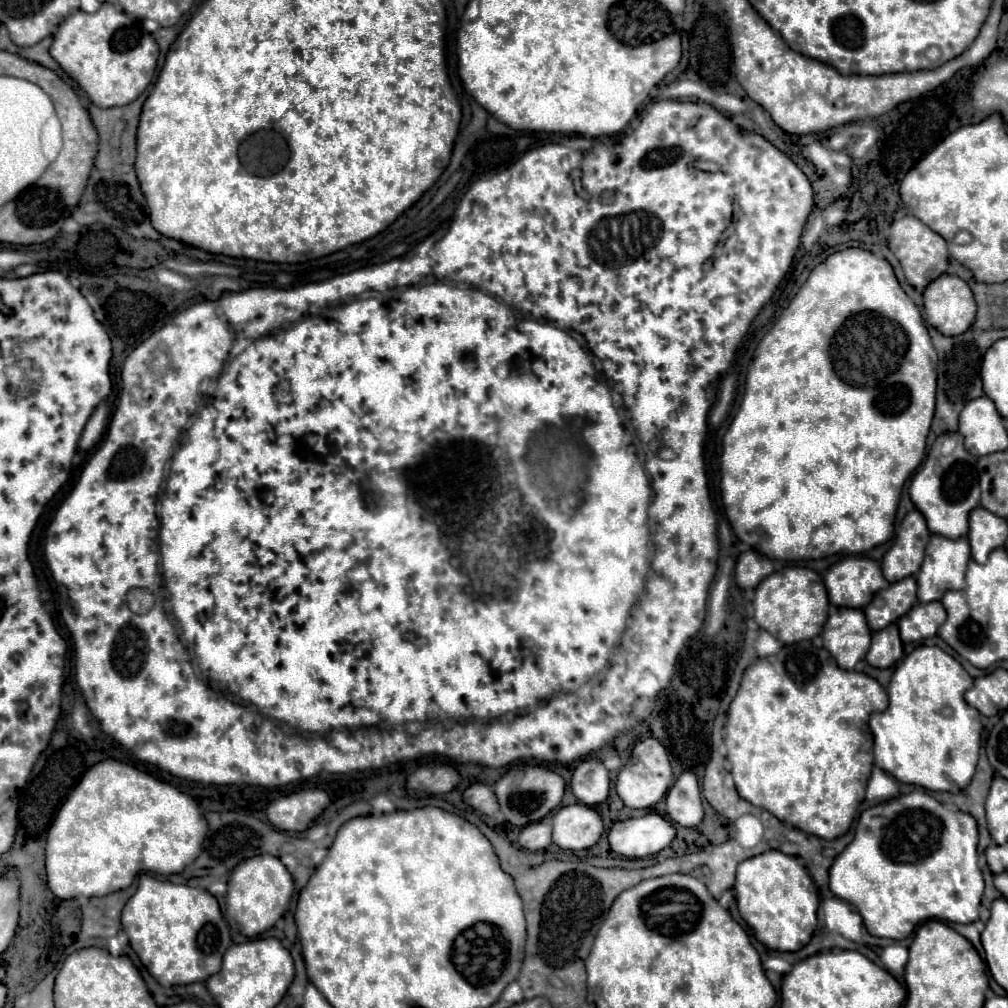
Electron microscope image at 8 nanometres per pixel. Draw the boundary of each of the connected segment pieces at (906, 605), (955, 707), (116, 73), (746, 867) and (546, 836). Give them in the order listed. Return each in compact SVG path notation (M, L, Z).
M903 578L893 582L883 592L877 592L871 604L865 608L867 624L871 630L885 628L891 622L897 622L913 604L917 602L917 582L915 578Z
M919 646L905 656L895 668L887 688L889 708L885 712L871 714L869 720L873 732L875 764L903 784L923 786L933 792L959 792L965 788L975 774L981 744L981 724L977 720L979 712L963 698L971 684L973 678L965 672L965 668L937 646Z
M103 4L95 14L73 12L59 24L51 46L51 56L99 108L127 106L137 100L153 80L155 54L159 56L159 46L151 34L115 4Z
M777 850L763 852L737 866L735 898L741 918L755 930L759 942L773 950L797 952L813 936L817 928L817 890L807 870L797 858Z
M545 820L527 824L519 834L519 844L527 850L543 850L551 844L551 832L553 832L553 826Z

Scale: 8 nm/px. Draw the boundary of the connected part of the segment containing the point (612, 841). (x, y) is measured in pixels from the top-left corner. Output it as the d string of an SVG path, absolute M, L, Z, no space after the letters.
M645 814L641 818L629 818L629 820L623 820L623 822L615 822L607 836L609 836L609 846L611 846L613 852L617 852L621 856L627 856L627 858L645 858L645 856L657 854L663 848L667 848L675 840L677 830L663 816Z

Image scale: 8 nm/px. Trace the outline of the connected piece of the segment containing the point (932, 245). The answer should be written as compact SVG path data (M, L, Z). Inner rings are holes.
M905 216L901 220L895 220L891 224L891 232L889 232L889 250L897 256L897 260L901 262L901 268L905 272L905 278L911 286L915 286L915 290L923 292L925 286L935 280L937 276L941 276L947 270L949 264L949 252L947 252L947 242L933 232L931 228L927 228L921 220L913 218L913 216Z

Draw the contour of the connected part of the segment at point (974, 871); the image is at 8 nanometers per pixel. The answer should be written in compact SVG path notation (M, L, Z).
M923 790L897 796L861 812L853 842L835 858L829 868L831 892L853 904L871 936L905 940L915 926L925 920L945 920L969 924L979 920L979 904L983 896L983 876L977 866L977 822L967 812L951 812Z

